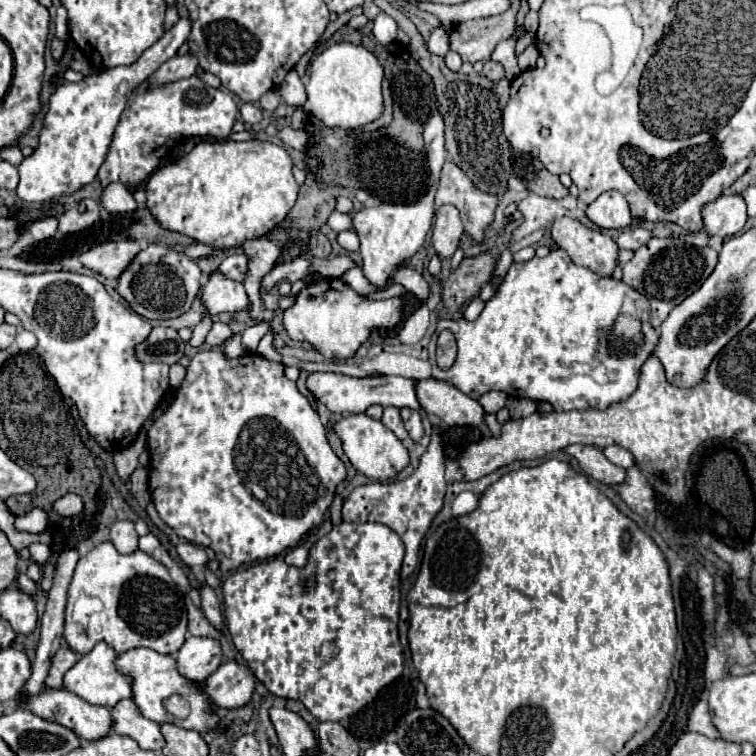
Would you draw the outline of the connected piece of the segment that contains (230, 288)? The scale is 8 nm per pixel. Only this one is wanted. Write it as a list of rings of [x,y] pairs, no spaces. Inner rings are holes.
[[[214,270],[202,286],[202,306],[210,316],[220,312],[236,312],[248,308],[248,296],[242,282],[224,278],[220,270]]]

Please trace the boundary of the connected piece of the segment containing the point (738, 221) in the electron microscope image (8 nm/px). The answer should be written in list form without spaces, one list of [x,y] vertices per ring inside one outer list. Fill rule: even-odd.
[[[740,194],[720,196],[716,202],[710,202],[702,208],[702,218],[704,230],[710,236],[734,236],[748,220],[744,198],[740,198]]]

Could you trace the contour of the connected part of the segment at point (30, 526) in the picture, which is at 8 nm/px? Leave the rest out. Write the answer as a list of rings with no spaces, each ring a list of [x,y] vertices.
[[[32,508],[24,516],[16,518],[16,530],[20,532],[30,532],[30,534],[42,534],[48,528],[48,516],[42,508]]]

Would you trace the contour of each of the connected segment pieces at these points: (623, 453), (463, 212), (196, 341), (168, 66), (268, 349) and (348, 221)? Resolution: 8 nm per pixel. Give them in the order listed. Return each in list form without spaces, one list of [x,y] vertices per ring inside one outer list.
[[[612,444],[612,446],[606,446],[602,452],[604,452],[604,456],[606,456],[612,464],[616,464],[616,466],[622,466],[622,468],[632,468],[632,466],[634,466],[632,452],[630,452],[630,450],[624,450],[622,446]]]
[[[448,160],[436,192],[436,204],[456,206],[464,224],[464,234],[472,238],[472,242],[482,244],[486,238],[486,228],[494,222],[498,198],[474,188],[466,174]]]
[[[204,316],[204,320],[194,328],[194,332],[192,332],[192,338],[190,338],[190,346],[194,346],[194,348],[200,348],[202,344],[204,344],[204,338],[206,338],[206,334],[208,334],[208,330],[210,330],[210,326],[212,326],[212,320],[208,318],[208,316]]]
[[[188,52],[184,56],[176,54],[168,62],[164,62],[164,66],[160,66],[160,70],[156,70],[150,76],[150,82],[154,82],[154,84],[174,82],[174,80],[180,80],[180,78],[190,78],[190,76],[198,74],[198,70],[200,70],[200,64],[198,64],[196,54],[192,54],[192,52]]]
[[[269,331],[259,342],[257,354],[268,360],[280,362],[282,357],[273,347],[273,332]]]
[[[334,210],[334,212],[328,216],[328,226],[330,226],[334,232],[352,230],[352,218],[350,218],[350,214],[342,214],[342,212]]]

